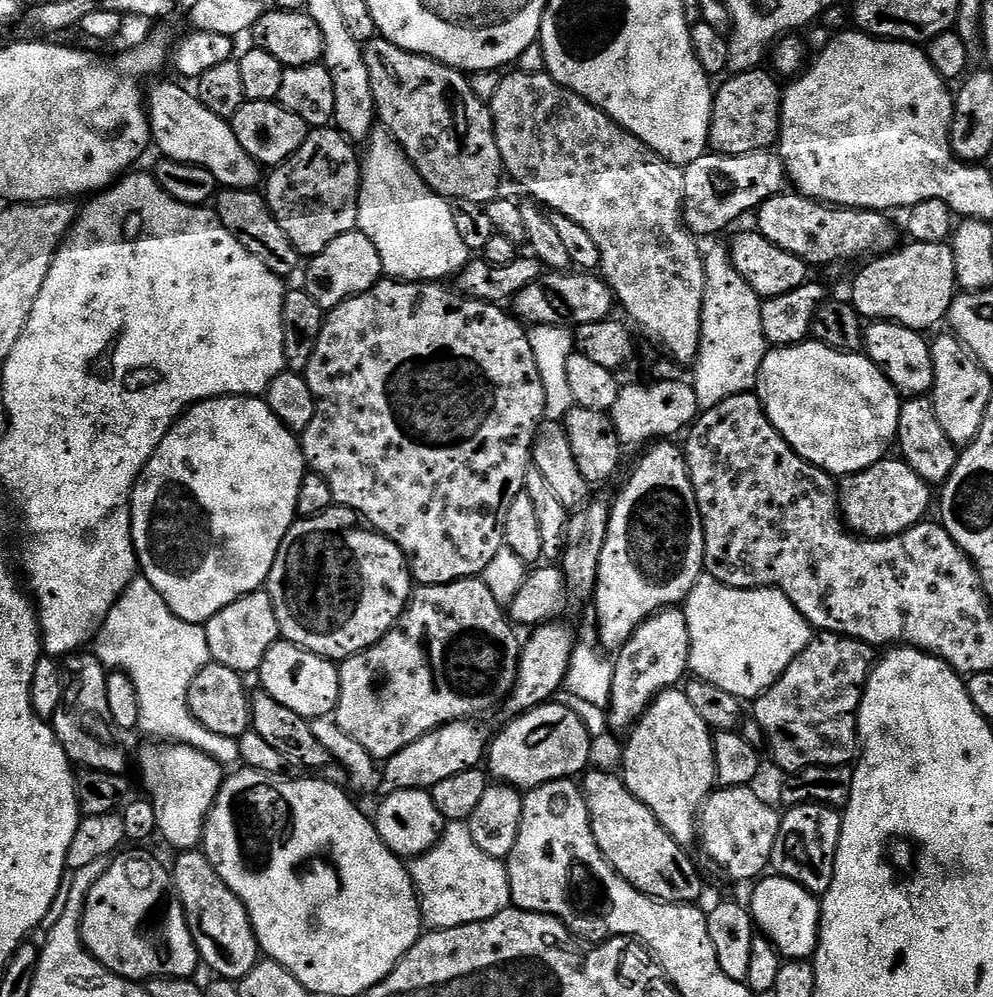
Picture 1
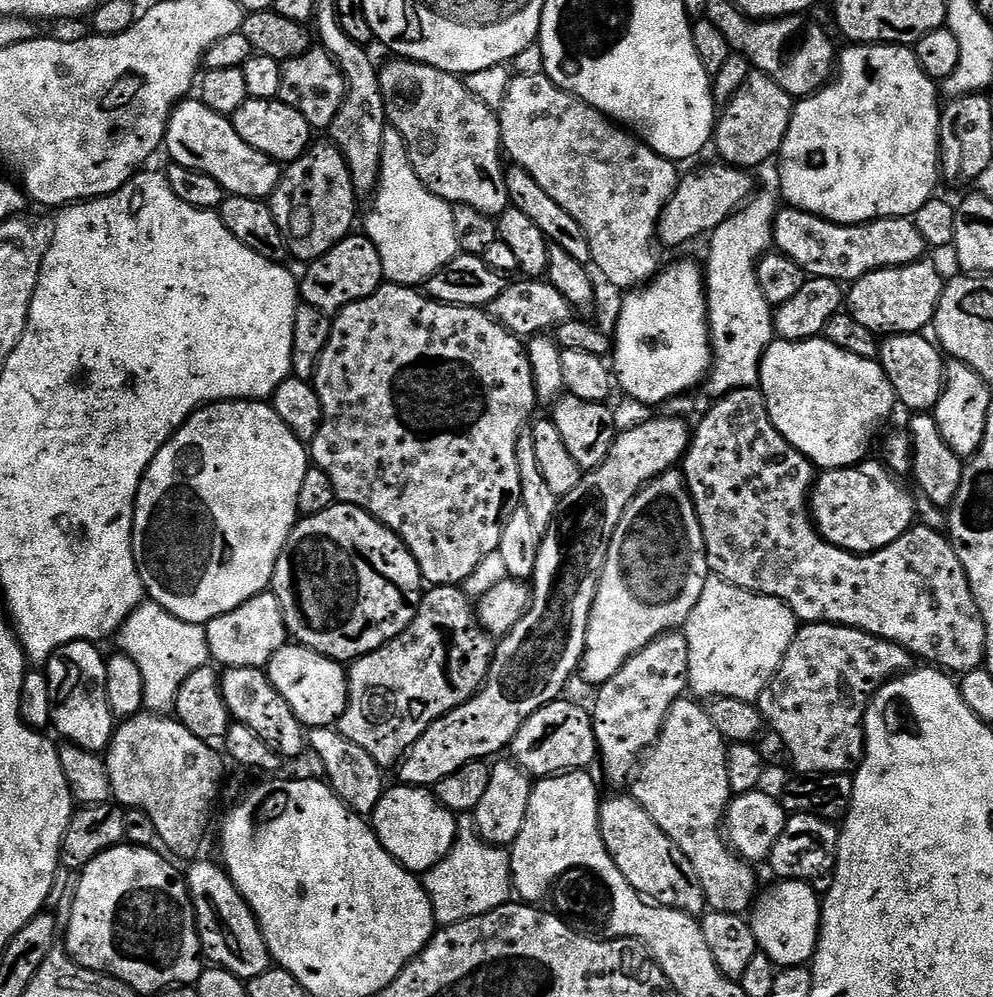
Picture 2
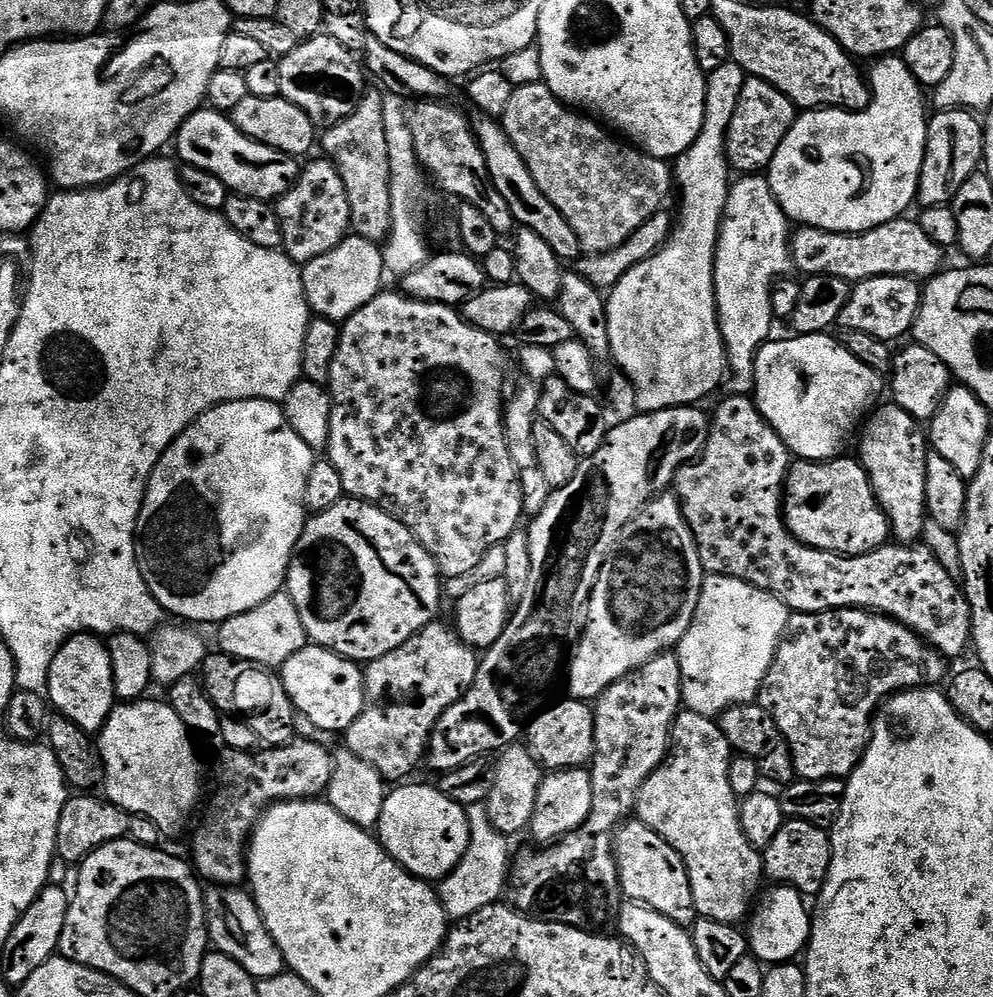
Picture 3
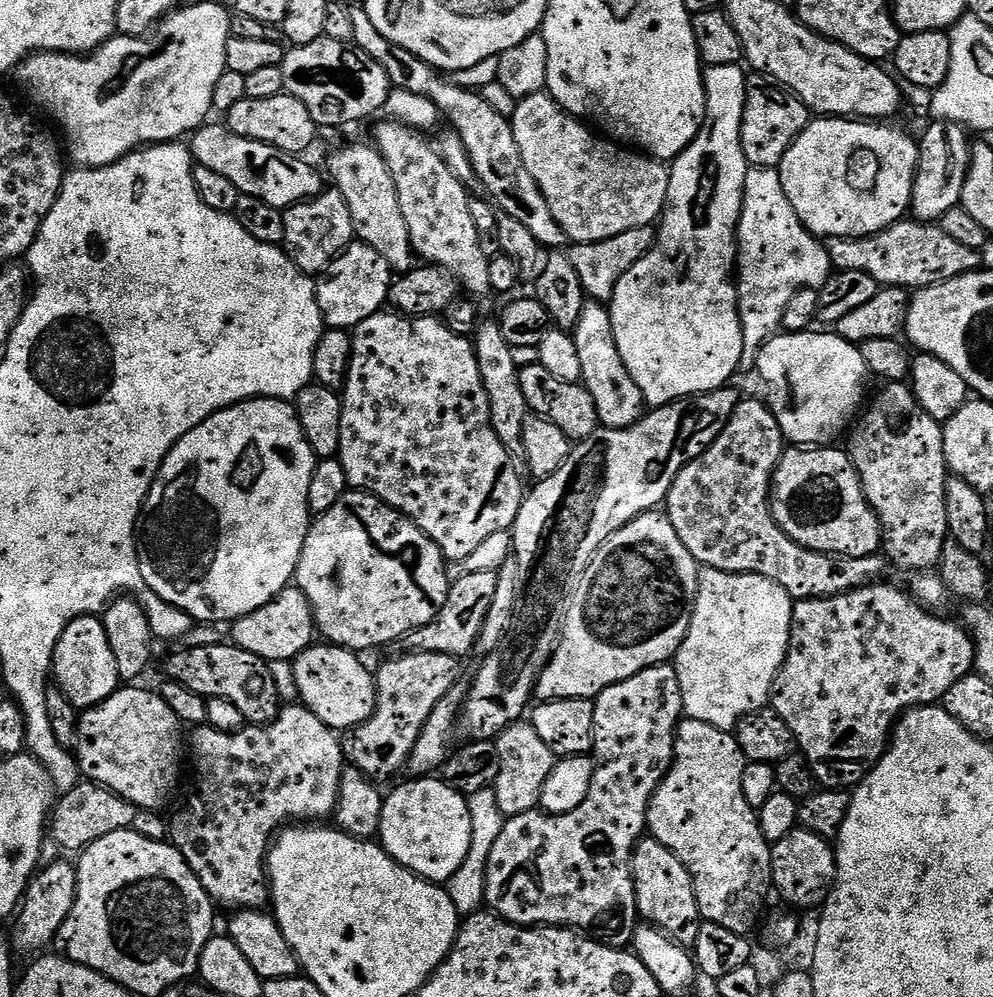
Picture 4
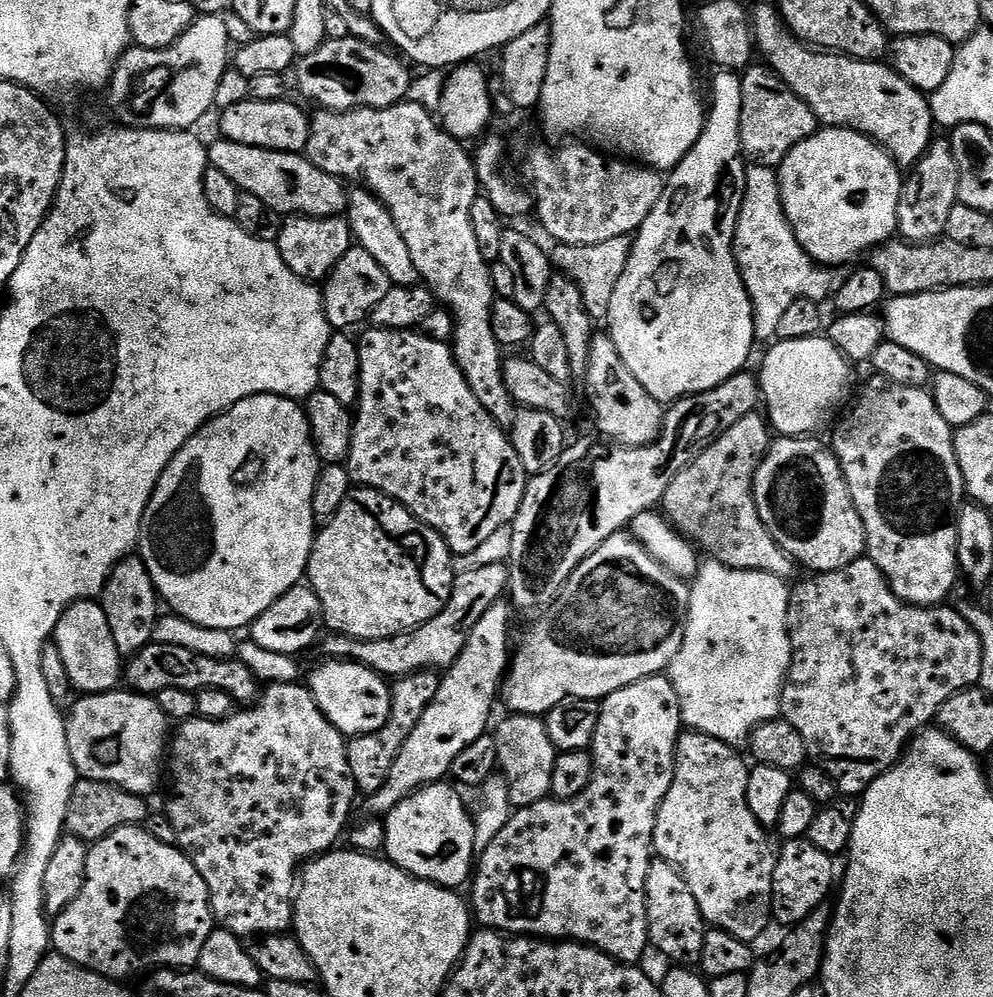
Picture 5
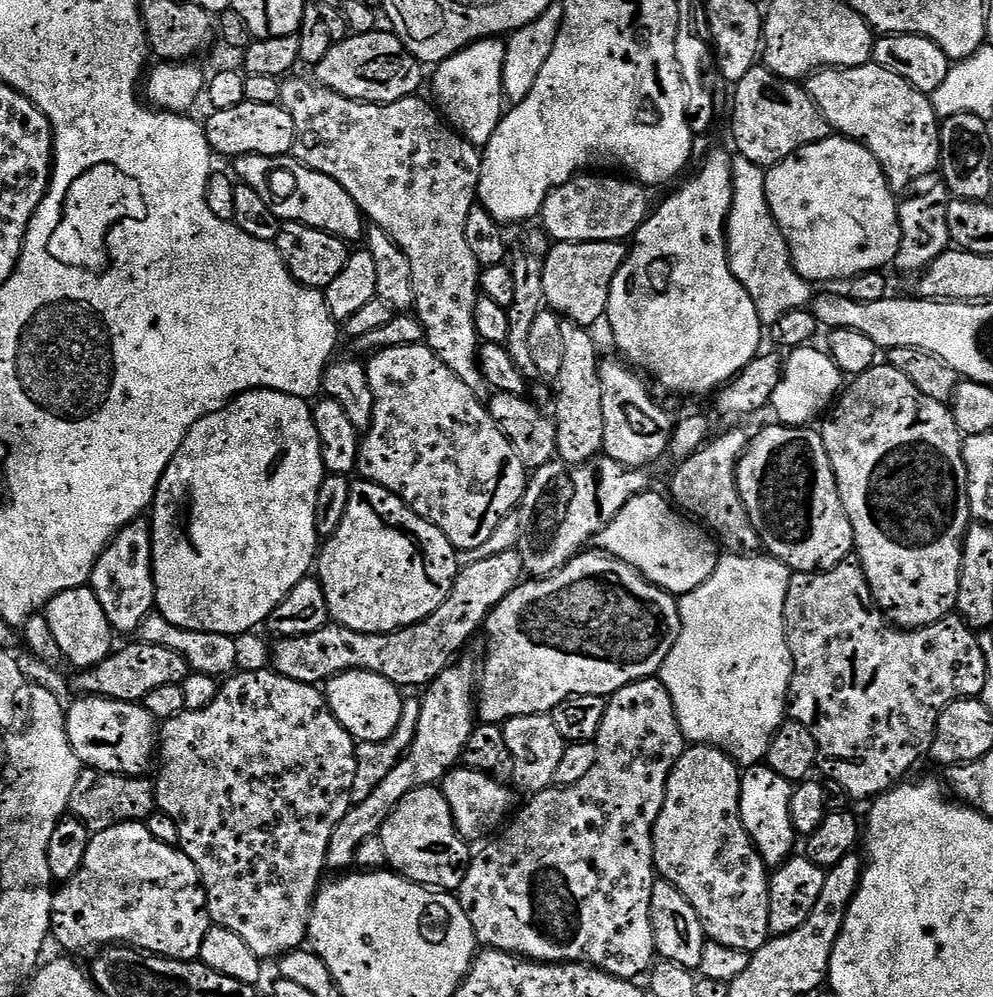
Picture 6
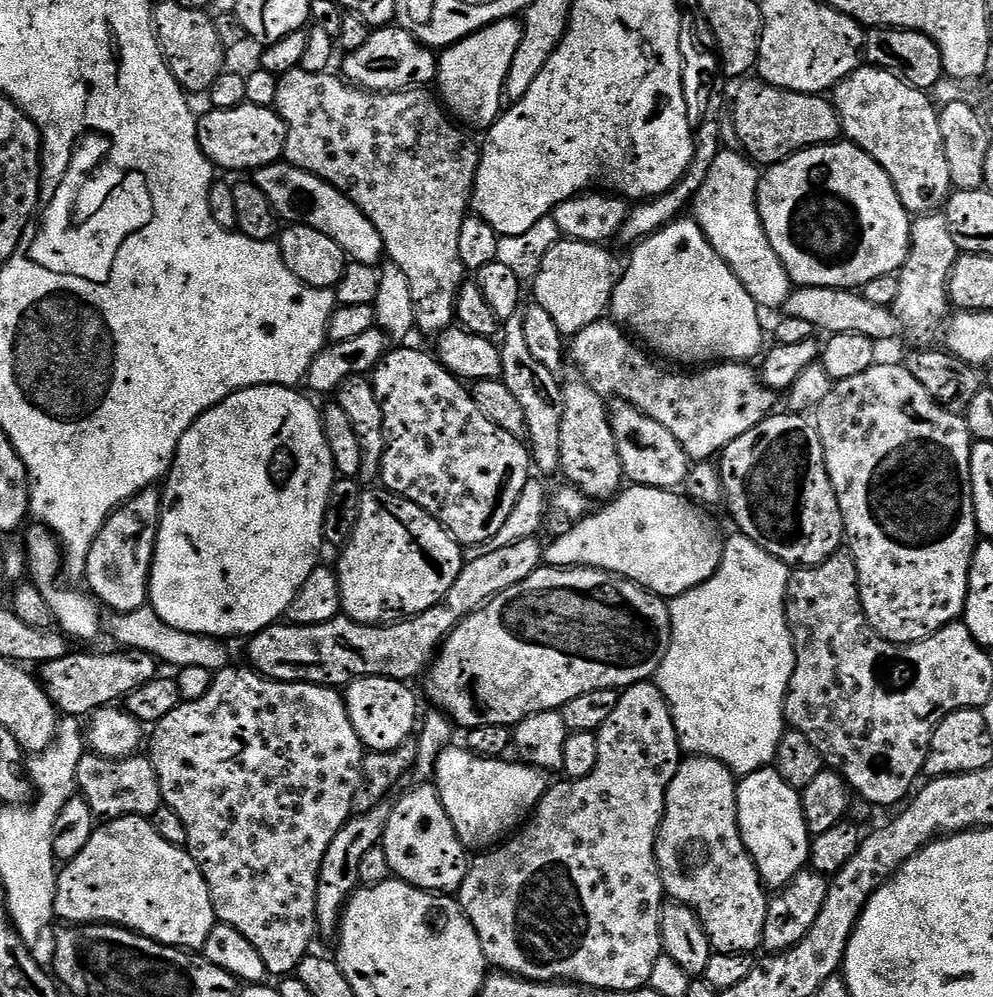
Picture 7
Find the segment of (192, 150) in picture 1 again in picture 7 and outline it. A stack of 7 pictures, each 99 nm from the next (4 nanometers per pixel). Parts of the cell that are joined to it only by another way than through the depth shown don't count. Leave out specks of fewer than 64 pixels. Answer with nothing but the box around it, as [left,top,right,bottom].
[254,162,386,266]

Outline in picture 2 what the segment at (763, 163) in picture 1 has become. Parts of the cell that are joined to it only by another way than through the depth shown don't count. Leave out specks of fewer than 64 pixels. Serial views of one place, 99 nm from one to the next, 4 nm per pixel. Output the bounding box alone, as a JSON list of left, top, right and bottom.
[655,162,754,248]

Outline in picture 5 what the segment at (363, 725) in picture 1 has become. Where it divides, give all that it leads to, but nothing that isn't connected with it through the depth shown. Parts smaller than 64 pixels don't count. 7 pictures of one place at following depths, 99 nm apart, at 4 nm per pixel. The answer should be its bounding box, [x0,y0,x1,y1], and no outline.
[347,670,440,794]

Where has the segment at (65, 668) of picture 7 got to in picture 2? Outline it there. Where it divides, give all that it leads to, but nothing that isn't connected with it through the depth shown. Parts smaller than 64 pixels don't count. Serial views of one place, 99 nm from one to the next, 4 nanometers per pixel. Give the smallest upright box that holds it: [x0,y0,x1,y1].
[220,666,306,757]

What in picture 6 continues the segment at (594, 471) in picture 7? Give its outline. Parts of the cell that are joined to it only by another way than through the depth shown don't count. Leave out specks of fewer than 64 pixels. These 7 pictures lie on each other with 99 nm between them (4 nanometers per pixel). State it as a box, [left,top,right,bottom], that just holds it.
[555,319,604,464]

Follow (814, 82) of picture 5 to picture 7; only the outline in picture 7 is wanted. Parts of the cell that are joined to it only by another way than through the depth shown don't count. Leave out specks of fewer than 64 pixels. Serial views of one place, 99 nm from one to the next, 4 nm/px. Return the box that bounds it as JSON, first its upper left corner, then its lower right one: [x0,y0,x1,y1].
[834,66,954,214]

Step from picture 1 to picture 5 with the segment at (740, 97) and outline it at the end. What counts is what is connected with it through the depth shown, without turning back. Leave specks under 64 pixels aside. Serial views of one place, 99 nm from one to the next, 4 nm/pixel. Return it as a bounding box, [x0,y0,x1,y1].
[740,66,818,169]

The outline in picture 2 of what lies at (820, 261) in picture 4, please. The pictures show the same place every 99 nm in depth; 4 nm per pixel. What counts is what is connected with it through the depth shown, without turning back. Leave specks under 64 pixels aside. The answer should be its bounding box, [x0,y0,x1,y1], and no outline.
[706,192,778,398]

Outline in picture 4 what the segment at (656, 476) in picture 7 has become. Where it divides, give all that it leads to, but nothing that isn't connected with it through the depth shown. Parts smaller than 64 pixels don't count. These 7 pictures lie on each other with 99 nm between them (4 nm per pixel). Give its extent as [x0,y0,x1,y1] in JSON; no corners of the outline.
[574,299,646,428]

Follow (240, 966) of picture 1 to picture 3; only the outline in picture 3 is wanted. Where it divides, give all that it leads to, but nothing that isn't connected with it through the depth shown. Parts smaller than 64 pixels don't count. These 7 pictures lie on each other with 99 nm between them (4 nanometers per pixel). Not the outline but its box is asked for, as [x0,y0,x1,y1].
[204,886,285,981]

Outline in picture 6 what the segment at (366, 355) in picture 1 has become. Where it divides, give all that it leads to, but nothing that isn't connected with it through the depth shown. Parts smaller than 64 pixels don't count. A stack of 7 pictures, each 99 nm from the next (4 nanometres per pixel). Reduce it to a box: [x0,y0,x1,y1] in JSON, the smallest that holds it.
[356,344,529,552]

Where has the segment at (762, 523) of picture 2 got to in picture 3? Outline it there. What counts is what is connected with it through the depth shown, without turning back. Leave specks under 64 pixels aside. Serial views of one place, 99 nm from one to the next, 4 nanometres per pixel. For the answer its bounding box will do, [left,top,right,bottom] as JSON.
[674,395,972,658]

